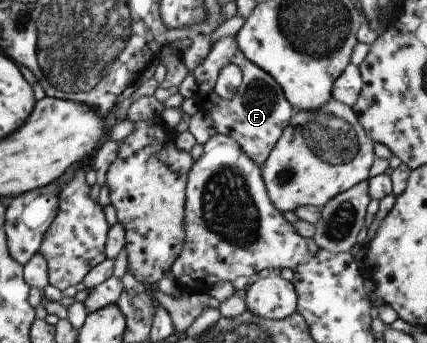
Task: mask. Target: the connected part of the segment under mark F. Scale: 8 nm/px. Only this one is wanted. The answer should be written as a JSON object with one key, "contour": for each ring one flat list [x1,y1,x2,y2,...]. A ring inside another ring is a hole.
{"contour":[[235,36,219,38,212,46,203,62,193,70,192,76,196,82,197,90,192,96,197,111,210,118,212,129,216,133,230,136,240,150,256,165,268,158,270,150,278,141,282,130,288,126,293,108,284,100,280,86,274,82,266,72,257,65,249,62,236,45],[222,65,236,65,241,72,240,84,236,88,236,94,229,100,219,98,213,90,219,68]]}

